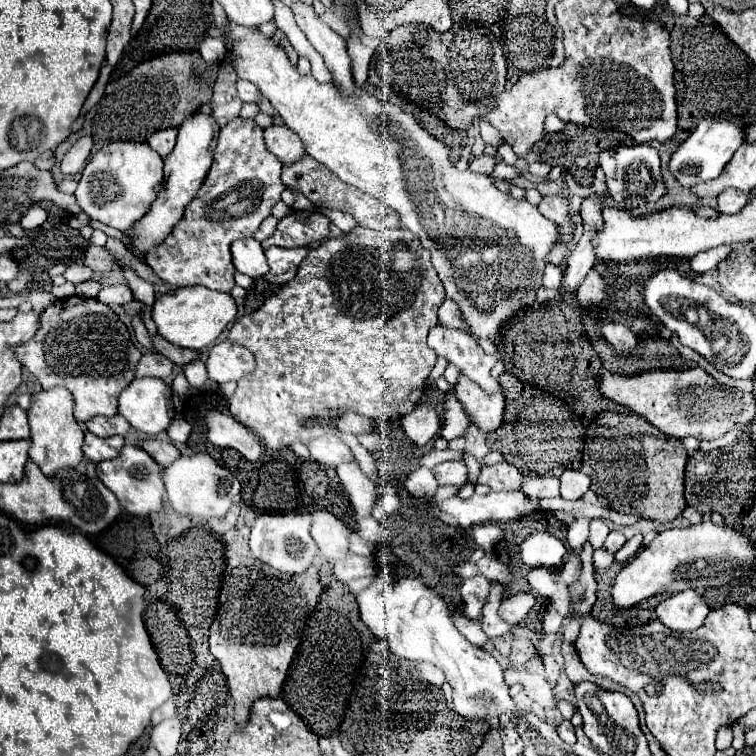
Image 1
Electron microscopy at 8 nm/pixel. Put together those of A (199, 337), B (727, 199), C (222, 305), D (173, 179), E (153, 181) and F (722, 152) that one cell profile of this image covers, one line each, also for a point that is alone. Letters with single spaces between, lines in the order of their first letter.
A C
B
D
E
F

